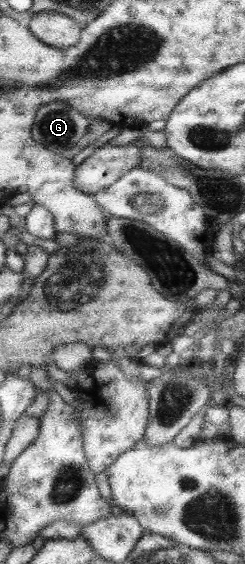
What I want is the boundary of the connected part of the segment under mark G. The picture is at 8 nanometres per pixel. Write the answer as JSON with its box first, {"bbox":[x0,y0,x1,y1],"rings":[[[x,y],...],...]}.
{"bbox":[30,101,92,155],"rings":[[[52,101],[36,111],[30,125],[30,135],[34,143],[63,155],[76,146],[92,120],[72,111],[66,101]]]}

